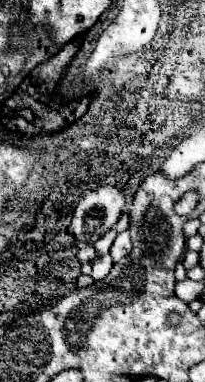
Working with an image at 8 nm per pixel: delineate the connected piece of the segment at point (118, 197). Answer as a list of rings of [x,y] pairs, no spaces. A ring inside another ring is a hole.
[[[100,185],[86,193],[74,209],[72,233],[78,241],[98,241],[122,215],[126,205],[124,189]]]

